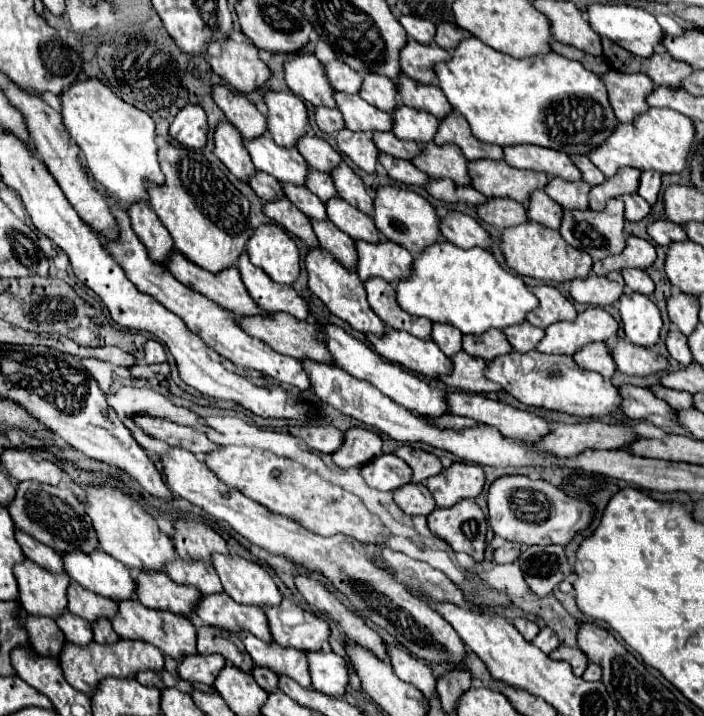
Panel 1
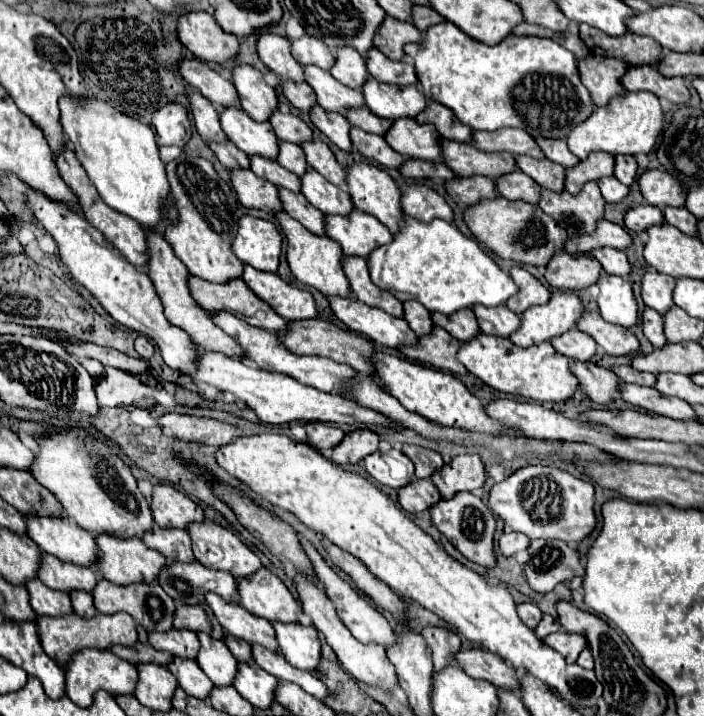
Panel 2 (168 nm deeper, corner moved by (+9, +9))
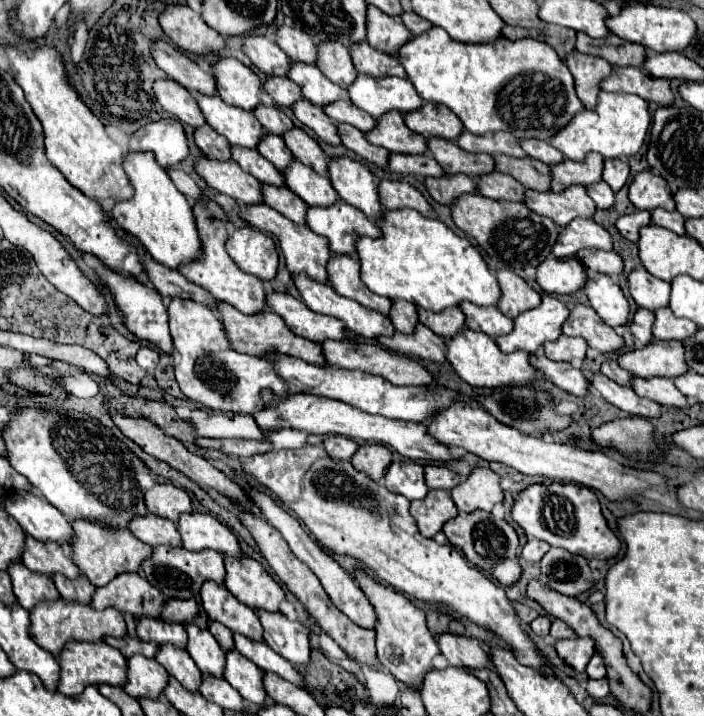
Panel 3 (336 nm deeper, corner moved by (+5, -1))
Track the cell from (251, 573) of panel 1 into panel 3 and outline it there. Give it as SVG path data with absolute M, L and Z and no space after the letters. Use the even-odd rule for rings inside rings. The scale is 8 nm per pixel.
M192 512L182 516L178 520L178 530L182 534L182 544L186 550L202 552L206 548L218 552L220 556L242 558L242 550L230 528L208 514Z

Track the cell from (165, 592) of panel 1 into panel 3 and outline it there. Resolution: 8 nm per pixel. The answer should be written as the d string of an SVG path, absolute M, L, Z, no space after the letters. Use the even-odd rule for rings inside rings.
M74 520L74 536L74 562L78 562L78 568L82 568L82 574L88 576L94 586L104 586L122 572L138 572L142 562L152 556L152 548L142 544L128 528L118 532L98 528L98 524L90 524L88 520Z

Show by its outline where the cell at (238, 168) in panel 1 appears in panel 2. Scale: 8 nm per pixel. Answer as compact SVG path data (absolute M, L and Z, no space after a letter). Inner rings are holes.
M192 90L188 94L190 100L190 110L192 110L192 118L194 118L194 126L198 130L198 134L204 140L212 140L212 142L224 142L226 134L220 128L218 122L218 110L196 90Z

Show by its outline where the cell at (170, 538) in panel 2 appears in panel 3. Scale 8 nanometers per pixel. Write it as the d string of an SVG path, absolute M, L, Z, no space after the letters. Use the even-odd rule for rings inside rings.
M148 514L144 518L134 518L134 522L130 522L130 530L138 540L146 542L152 548L156 546L182 548L182 538L176 524L172 524L170 520L158 518L154 514Z

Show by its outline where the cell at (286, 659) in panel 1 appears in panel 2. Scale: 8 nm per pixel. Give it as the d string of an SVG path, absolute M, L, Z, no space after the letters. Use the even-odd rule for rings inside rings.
M206 594L206 604L212 608L214 616L222 624L224 632L248 642L248 644L262 644L268 650L278 652L278 642L272 630L272 624L264 618L250 614L244 606L236 602L222 602L218 594Z

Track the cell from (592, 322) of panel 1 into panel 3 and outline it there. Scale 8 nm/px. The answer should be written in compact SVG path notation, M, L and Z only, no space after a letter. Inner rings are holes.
M544 294L542 304L538 308L522 312L514 320L514 330L506 336L500 336L496 344L506 354L516 350L534 354L542 348L544 342L552 342L562 336L562 326L568 316L570 310L566 304L562 304L550 294Z

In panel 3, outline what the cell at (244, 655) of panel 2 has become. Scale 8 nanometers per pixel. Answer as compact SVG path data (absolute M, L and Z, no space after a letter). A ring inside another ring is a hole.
M210 622L210 628L208 630L216 638L216 642L222 646L222 650L226 650L226 652L228 650L234 650L234 634L226 626L222 626L218 622Z

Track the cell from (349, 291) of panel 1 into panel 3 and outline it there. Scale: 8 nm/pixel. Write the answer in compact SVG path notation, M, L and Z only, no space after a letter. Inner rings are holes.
M258 204L258 206L250 206L242 212L242 218L248 220L252 226L256 226L262 232L272 232L282 248L282 254L286 258L286 266L290 270L290 274L298 276L298 274L306 274L308 278L312 278L314 282L320 284L328 284L328 272L326 272L326 264L330 260L330 246L328 240L314 234L308 226L306 228L298 228L298 224L294 224L292 220L286 220L286 216L282 216L280 212L274 212L270 206L266 204Z

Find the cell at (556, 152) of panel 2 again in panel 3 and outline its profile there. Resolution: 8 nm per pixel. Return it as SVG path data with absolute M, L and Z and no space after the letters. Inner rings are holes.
M522 140L520 144L522 144L522 148L526 150L528 156L532 156L532 158L536 158L536 160L548 164L548 166L556 166L556 164L560 164L564 160L562 152L556 150L550 142L542 142L542 140Z

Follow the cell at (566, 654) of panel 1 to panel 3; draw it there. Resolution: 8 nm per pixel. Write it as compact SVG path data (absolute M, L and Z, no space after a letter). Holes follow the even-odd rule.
M568 638L568 640L558 640L554 644L558 656L572 666L576 672L584 672L586 664L590 662L592 654L596 652L594 640L590 638Z

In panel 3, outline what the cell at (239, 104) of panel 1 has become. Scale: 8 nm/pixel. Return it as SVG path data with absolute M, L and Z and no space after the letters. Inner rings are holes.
M166 42L154 44L154 60L156 64L178 84L188 88L192 94L218 96L214 76L206 74L194 60L184 56L178 48Z

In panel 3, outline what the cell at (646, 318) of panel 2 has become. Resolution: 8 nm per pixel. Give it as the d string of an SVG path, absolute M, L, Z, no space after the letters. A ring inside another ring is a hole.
M640 308L640 310L634 314L634 320L632 320L632 324L630 324L630 330L632 330L632 334L634 334L634 338L636 338L638 344L648 346L650 340L654 340L654 336L652 336L652 326L654 326L654 312Z

